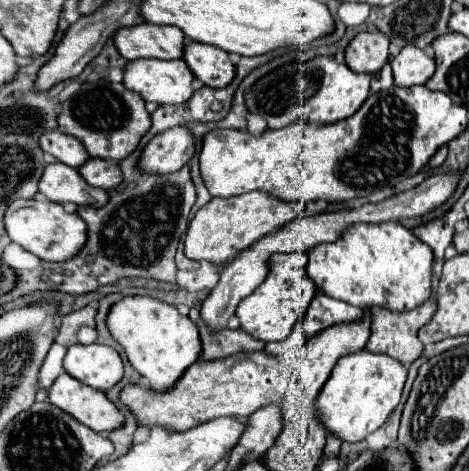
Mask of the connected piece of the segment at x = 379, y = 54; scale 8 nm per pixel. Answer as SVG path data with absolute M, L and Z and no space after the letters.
M381 32L357 34L345 50L345 64L359 74L377 74L389 62L389 38Z

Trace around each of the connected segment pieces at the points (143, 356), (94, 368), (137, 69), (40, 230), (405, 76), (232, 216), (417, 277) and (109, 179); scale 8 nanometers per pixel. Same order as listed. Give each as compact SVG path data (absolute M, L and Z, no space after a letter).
M127 296L109 312L109 332L125 350L129 364L145 378L155 392L171 390L183 372L199 360L201 338L197 326L171 304L149 296Z
M101 344L71 346L63 360L63 368L79 382L103 392L113 388L123 376L121 356L113 348Z
M141 58L133 60L125 66L125 88L131 92L137 92L143 96L145 102L155 104L185 104L193 96L193 72L185 64L185 60L153 60L153 58Z
M15 200L5 212L5 228L9 238L47 262L65 262L81 252L87 240L87 224L77 216L63 210L55 202L39 200Z
M403 48L399 56L391 58L391 68L397 86L417 86L425 84L435 74L435 60L421 48Z
M249 192L233 198L213 198L189 222L185 234L185 256L197 262L207 260L211 264L225 264L233 260L237 254L241 254L245 248L255 244L261 236L301 216L303 210L305 210L303 204L297 202L285 204L273 200L271 196L265 196L263 192Z
M399 222L357 224L337 242L319 244L307 252L307 278L337 300L359 308L387 308L407 312L433 294L433 250Z
M91 158L91 160L87 160L87 164L83 164L79 168L79 172L91 186L103 188L103 190L113 190L123 182L119 162L115 162L115 160Z

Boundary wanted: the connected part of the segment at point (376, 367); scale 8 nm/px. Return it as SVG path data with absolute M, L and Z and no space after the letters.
M367 350L355 352L353 356L345 356L345 360L337 362L333 376L325 382L313 404L313 414L329 436L339 438L341 442L361 442L371 432L379 430L397 408L405 380L407 368L397 364L397 360Z

